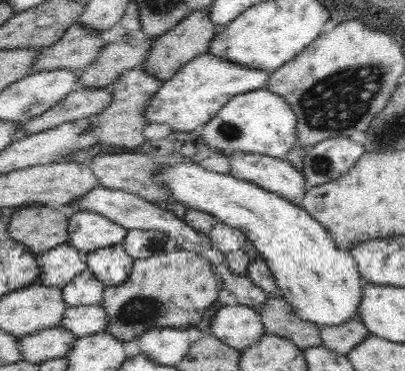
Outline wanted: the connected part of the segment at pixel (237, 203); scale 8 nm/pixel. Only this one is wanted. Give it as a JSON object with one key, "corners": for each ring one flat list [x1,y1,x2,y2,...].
{"corners":[[183,160,174,165,167,163,154,180,158,180,162,186,168,188,173,202,181,203,185,208,187,207,187,210,202,210,212,214,223,224,244,232,244,235,255,245,255,248,262,254,262,259,268,264,277,281,281,296,295,307,299,318,315,323,319,327,340,325,351,318,356,318,364,281,359,275,353,253,339,247,323,224,315,220,315,217,305,209,299,205,295,206,291,201,252,182,241,180,230,174,217,174,211,170,205,170,202,168,202,164,189,160]]}

